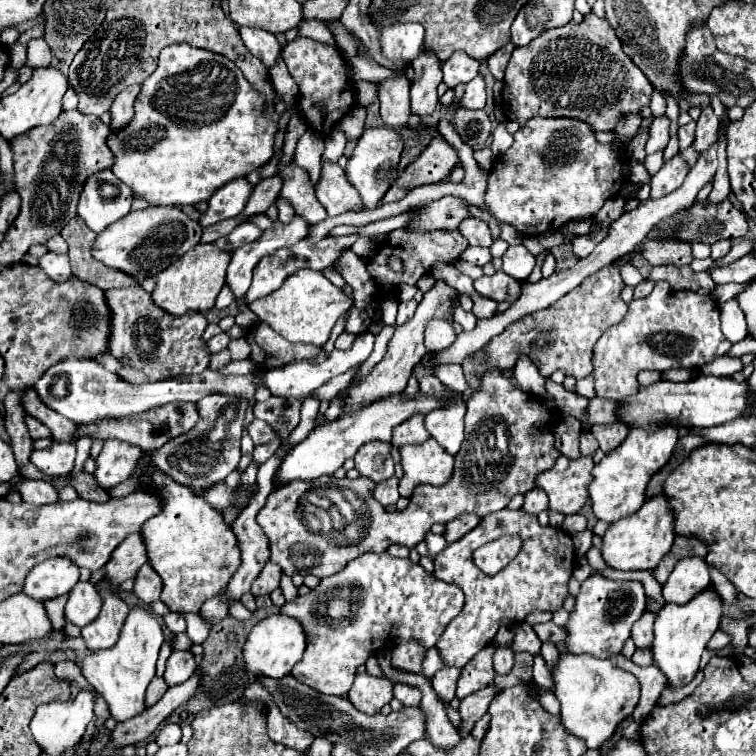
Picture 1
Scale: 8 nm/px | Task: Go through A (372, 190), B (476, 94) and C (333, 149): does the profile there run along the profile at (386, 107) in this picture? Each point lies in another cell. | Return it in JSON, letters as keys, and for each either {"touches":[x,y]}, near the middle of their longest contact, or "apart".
{"A":{"touches":[391,127]},"B":"apart","C":"apart"}

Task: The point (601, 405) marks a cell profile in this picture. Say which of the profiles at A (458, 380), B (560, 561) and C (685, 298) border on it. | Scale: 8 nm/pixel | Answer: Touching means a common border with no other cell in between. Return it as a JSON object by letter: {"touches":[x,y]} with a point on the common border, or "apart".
{"A":"apart","B":"apart","C":{"touches":[606,399]}}

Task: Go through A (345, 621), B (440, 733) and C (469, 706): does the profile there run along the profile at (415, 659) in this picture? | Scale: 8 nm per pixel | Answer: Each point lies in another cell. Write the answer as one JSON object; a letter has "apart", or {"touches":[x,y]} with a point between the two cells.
{"A":{"touches":[409,641]},"B":{"touches":[398,669]},"C":"apart"}

